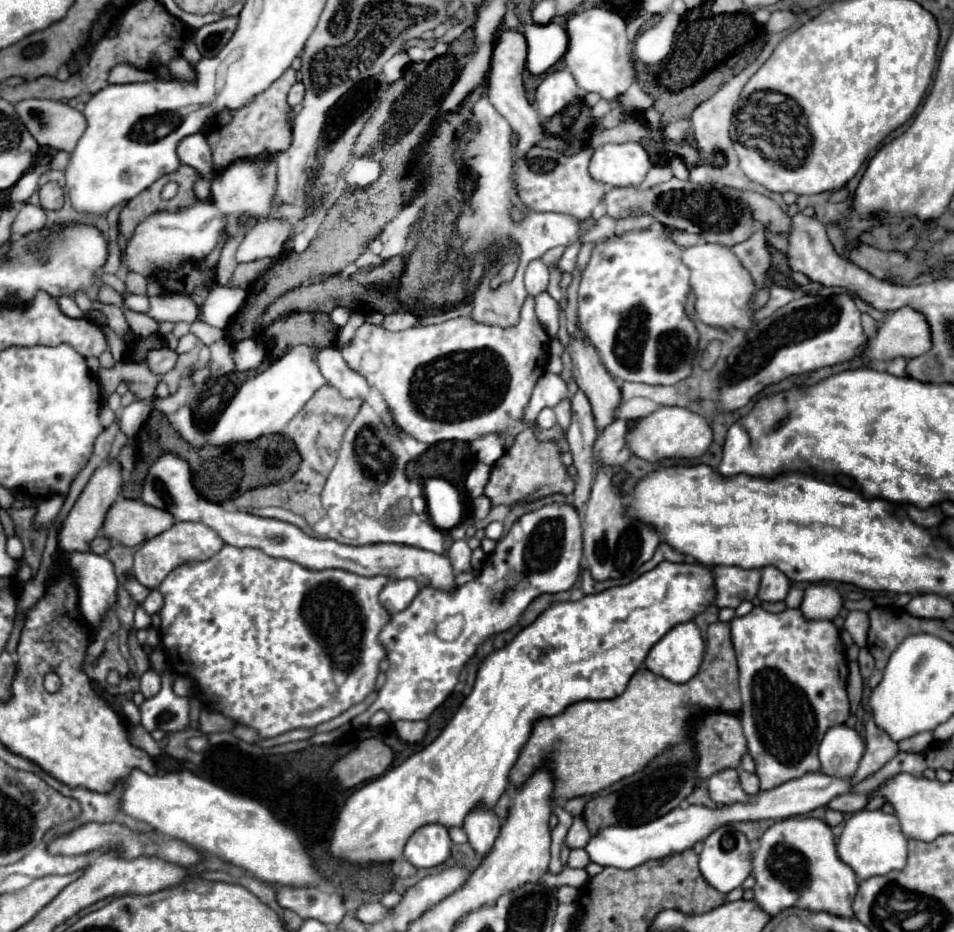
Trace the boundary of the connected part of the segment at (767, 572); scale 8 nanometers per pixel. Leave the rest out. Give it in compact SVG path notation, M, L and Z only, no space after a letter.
M774 566L762 568L762 582L758 598L766 602L782 602L790 590L790 580Z

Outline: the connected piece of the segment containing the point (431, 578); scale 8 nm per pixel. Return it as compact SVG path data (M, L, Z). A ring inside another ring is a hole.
M164 452L148 470L144 478L142 502L148 506L170 512L176 520L202 522L230 546L252 546L260 548L272 558L286 558L310 570L342 568L360 576L386 576L386 578L414 578L422 586L434 586L440 590L454 590L454 570L444 554L434 554L414 546L400 544L370 544L370 546L346 546L334 540L312 538L304 534L298 526L282 520L260 518L240 510L226 510L224 504L214 504L196 494L190 480L190 466L172 452Z

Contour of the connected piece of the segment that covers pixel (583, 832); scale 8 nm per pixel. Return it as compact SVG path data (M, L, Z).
M576 816L574 824L570 826L570 830L566 834L566 844L570 848L584 848L586 842L588 842L588 838L590 838L590 832L588 832L588 828L584 824L584 818Z

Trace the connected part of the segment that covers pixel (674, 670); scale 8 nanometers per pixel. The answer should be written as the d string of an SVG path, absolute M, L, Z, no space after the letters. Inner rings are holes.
M682 622L674 626L656 646L650 650L644 664L658 676L670 682L688 682L700 668L704 656L704 640L698 626Z

